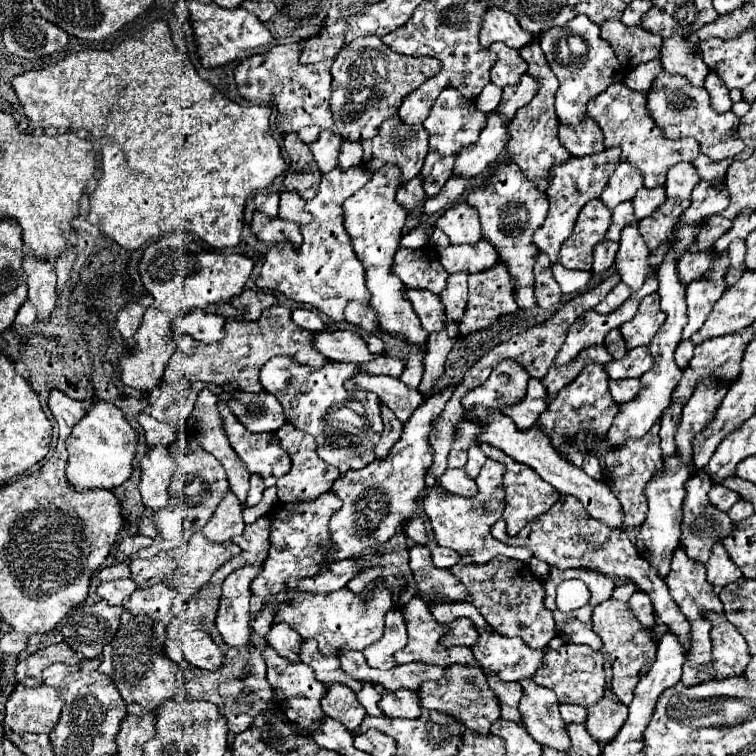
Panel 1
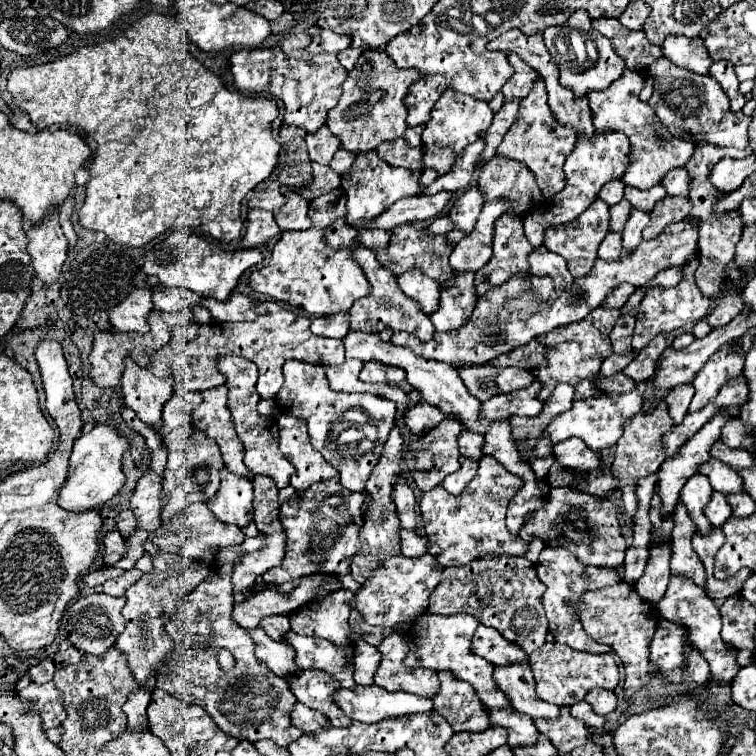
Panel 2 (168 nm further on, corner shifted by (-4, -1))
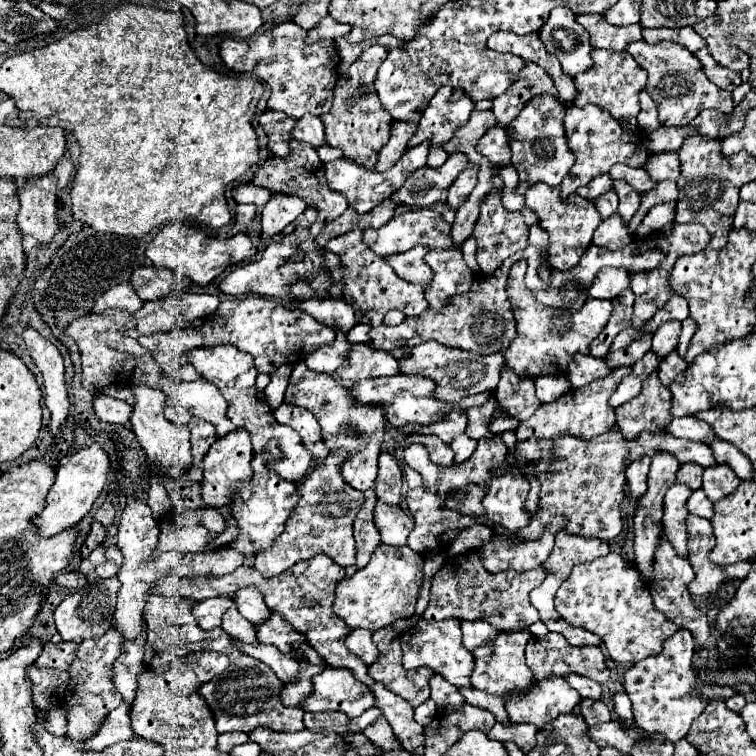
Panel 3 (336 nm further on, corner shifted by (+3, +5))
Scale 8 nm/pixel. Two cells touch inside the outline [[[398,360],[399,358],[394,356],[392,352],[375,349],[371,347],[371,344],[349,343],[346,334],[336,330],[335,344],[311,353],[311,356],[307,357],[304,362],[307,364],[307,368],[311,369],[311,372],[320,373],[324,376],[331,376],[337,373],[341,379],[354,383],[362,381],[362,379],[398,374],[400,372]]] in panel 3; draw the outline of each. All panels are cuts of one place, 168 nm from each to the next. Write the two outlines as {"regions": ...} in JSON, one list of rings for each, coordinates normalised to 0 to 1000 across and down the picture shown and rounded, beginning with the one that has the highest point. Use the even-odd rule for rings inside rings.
{"regions":[[[[444,437],[443,455],[411,467],[411,471],[406,472],[402,479],[406,481],[406,487],[411,488],[411,492],[423,493],[429,497],[443,496],[460,480],[464,456],[466,454],[462,454],[458,442]]],[[[466,455],[460,480],[447,489],[446,496],[463,507],[492,499],[520,497],[529,492],[526,476],[519,466],[496,462],[491,455]]]]}

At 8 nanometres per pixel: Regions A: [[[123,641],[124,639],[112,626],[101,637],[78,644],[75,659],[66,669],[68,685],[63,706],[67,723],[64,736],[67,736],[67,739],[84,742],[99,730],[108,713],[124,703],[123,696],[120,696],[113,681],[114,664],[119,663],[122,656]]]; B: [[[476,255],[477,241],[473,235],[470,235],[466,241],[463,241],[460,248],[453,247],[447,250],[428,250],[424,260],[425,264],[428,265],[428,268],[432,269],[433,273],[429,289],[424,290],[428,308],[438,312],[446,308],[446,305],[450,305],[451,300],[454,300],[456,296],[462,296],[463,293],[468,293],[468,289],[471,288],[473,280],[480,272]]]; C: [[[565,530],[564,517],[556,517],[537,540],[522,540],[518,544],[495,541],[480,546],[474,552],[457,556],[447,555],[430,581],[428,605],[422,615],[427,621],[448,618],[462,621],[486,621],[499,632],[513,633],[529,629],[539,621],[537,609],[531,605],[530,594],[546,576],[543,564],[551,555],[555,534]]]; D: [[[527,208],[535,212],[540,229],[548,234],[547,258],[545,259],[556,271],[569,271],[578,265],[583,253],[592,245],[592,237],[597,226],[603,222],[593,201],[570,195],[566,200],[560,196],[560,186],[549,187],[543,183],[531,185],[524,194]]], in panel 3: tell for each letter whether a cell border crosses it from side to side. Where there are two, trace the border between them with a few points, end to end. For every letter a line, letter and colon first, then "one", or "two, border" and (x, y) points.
A: one
B: two, border (460, 248), (459, 251), (462, 259), (476, 275)
C: two, border (477, 550), (482, 564), (490, 572), (509, 568), (521, 571), (542, 566)
D: one

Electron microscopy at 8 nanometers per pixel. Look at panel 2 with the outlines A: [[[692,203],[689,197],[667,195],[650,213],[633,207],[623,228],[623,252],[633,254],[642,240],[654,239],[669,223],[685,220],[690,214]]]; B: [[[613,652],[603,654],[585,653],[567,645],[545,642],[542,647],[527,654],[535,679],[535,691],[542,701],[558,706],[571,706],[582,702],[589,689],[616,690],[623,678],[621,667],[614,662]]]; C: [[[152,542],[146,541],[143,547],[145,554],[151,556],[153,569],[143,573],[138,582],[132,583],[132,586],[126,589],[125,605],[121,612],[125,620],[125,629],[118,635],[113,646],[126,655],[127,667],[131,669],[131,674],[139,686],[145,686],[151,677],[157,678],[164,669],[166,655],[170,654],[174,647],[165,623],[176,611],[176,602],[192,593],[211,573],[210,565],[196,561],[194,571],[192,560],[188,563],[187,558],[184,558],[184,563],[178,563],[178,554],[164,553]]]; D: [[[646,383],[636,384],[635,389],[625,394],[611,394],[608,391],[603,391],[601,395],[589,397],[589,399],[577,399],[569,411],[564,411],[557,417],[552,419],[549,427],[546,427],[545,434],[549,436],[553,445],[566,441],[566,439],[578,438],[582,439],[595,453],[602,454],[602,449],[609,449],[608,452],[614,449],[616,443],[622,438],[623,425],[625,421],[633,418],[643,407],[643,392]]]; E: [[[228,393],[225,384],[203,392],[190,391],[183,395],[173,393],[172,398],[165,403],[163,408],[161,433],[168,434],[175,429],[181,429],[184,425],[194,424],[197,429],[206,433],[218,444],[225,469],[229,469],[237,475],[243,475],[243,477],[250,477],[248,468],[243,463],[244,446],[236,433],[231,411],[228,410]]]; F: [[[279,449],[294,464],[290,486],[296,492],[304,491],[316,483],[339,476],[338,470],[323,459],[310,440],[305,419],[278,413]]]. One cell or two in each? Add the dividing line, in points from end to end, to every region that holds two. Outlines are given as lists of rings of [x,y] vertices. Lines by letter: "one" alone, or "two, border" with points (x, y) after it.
A: two, border (649, 213), (649, 220), (641, 231), (643, 239)
B: one
C: one
D: one
E: two, border (201, 392), (200, 401), (192, 412), (193, 423)
F: one

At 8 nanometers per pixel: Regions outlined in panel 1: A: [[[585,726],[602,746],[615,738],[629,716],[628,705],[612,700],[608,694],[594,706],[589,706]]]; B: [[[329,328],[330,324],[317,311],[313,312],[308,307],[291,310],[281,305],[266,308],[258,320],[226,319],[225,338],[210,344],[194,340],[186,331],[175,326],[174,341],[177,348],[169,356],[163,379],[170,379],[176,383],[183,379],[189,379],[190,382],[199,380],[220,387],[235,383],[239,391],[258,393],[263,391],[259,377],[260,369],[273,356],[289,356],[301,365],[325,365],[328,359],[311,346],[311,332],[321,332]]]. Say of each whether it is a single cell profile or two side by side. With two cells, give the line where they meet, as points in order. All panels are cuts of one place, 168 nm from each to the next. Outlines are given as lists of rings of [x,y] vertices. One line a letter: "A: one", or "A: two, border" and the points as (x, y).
A: one
B: two, border (291, 310), (291, 318), (301, 327), (311, 331)

